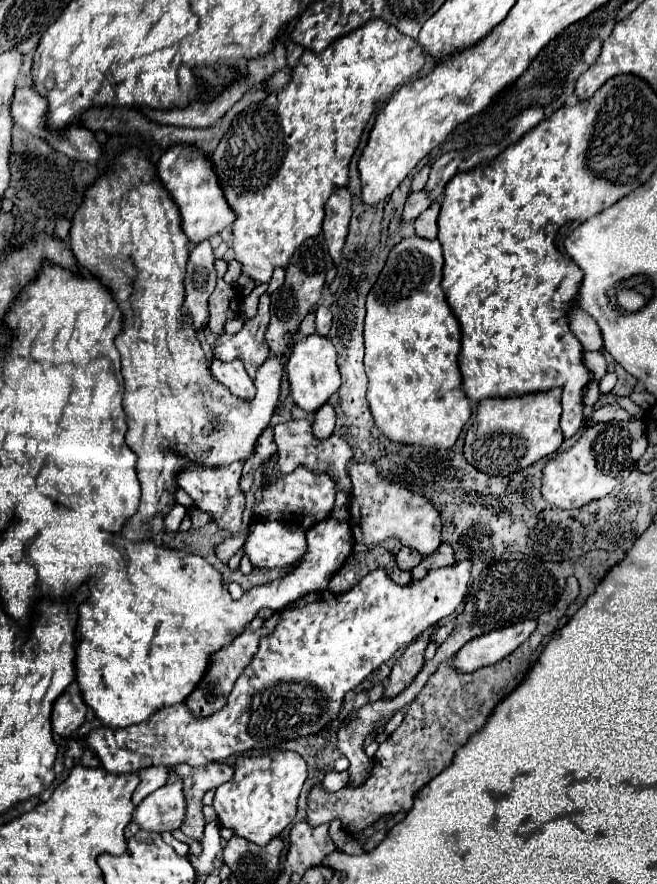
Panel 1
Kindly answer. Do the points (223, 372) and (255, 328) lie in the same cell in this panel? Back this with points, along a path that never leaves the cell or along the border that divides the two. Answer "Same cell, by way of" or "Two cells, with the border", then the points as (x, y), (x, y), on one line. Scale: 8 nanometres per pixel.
Two cells, with the border (214, 358), (221, 359), (221, 361), (226, 362), (241, 360), (243, 362), (243, 365), (245, 366), (245, 371), (252, 378), (254, 378)

